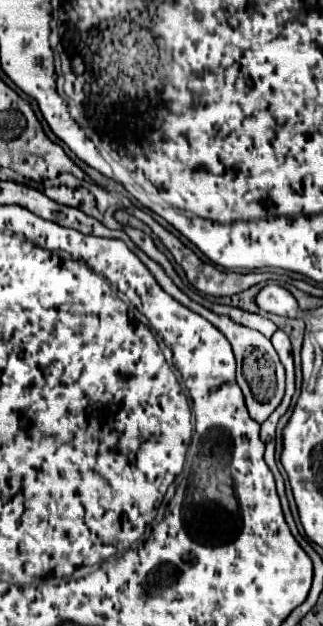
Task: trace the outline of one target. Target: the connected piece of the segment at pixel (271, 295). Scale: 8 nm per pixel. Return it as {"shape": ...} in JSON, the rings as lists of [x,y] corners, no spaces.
{"shape":[[[269,283],[256,294],[256,306],[264,312],[286,316],[286,318],[298,318],[300,308],[294,300],[294,296],[282,288],[282,286]]]}

